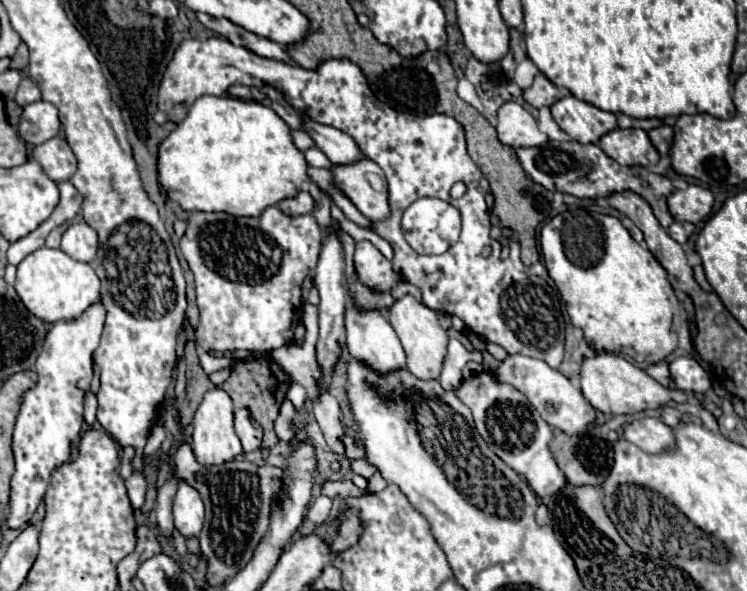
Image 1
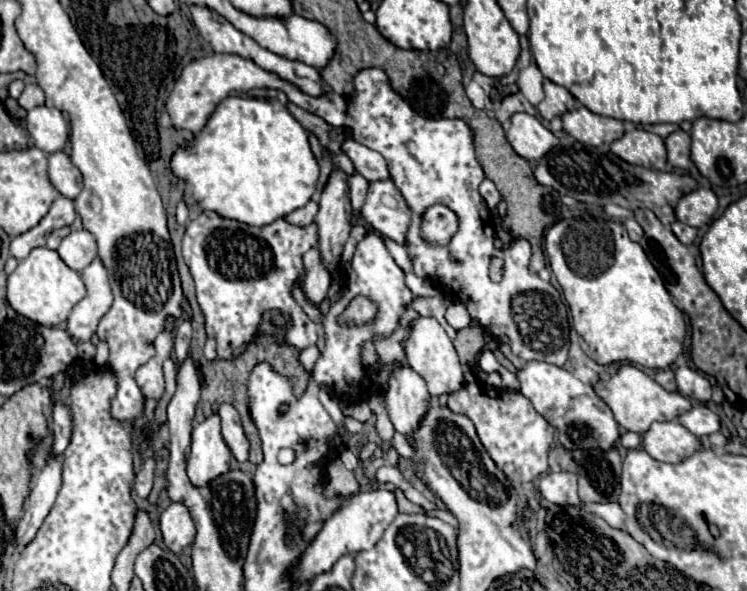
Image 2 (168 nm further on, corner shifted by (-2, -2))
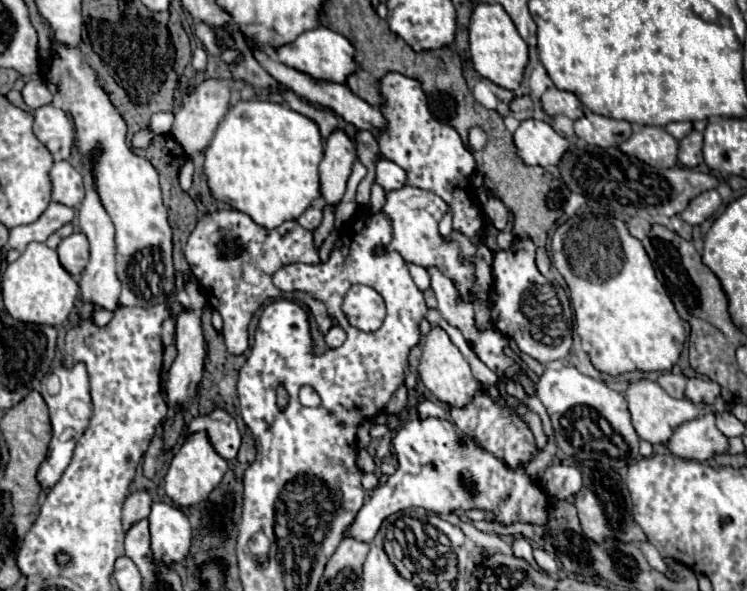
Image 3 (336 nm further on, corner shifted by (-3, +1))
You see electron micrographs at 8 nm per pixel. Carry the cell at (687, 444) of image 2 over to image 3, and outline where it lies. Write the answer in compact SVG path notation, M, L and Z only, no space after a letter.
M706 413L702 419L692 419L676 427L664 447L676 457L706 461L714 453L724 453L728 439L716 429L714 413Z

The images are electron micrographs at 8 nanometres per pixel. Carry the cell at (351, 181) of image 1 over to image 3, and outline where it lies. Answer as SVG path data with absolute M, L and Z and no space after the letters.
M406 185L402 189L394 189L386 193L386 203L382 207L382 213L388 217L392 225L392 243L390 243L392 249L396 249L406 261L416 263L420 267L430 267L430 265L438 267L446 277L454 281L460 295L464 299L470 299L474 285L474 265L464 263L456 243L446 243L440 237L438 223L446 215L446 203L438 195Z

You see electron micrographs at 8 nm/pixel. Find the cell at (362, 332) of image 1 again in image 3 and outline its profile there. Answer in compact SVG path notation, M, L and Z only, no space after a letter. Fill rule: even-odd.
M410 411L392 441L400 459L396 473L390 475L384 485L372 489L370 497L356 513L356 519L346 529L346 537L370 543L386 517L410 507L422 507L434 513L486 507L496 513L496 521L500 523L546 523L550 507L546 491L540 485L534 485L524 469L508 471L494 455L480 449L472 439L462 441L462 437L464 435L446 419L420 419L418 411ZM468 485L472 485L472 489L466 489Z

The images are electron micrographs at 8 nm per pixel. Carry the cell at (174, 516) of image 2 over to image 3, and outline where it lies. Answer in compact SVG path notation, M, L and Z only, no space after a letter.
M154 503L148 517L152 533L152 551L158 561L174 563L188 555L192 545L192 527L188 517L174 505Z

